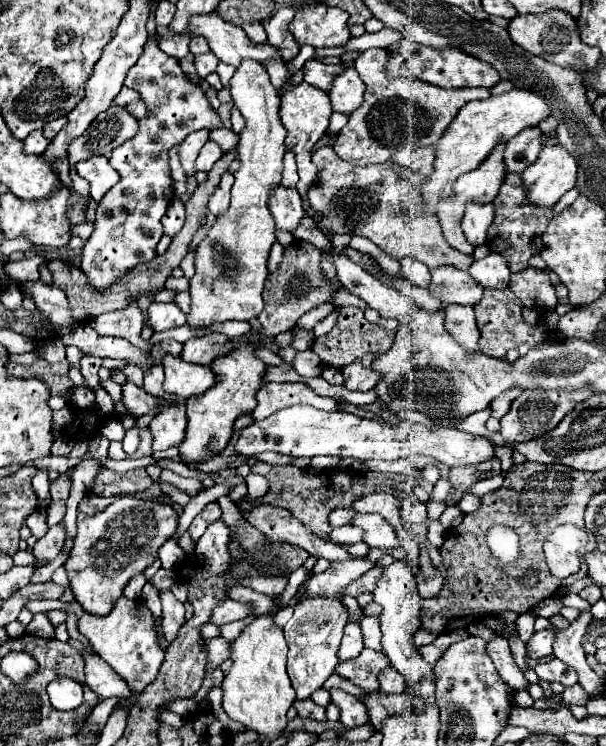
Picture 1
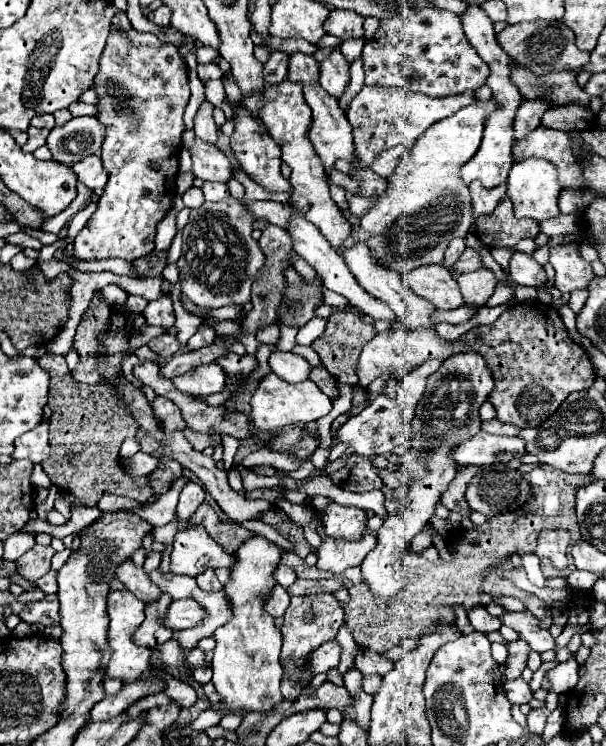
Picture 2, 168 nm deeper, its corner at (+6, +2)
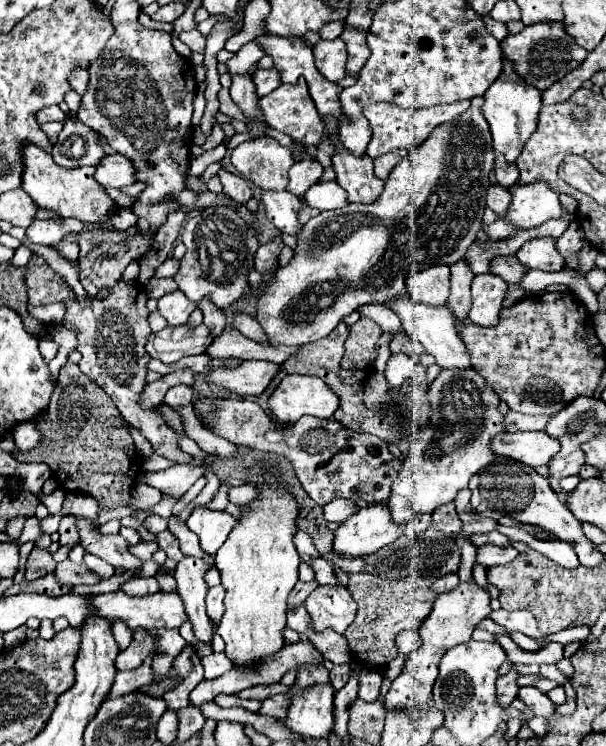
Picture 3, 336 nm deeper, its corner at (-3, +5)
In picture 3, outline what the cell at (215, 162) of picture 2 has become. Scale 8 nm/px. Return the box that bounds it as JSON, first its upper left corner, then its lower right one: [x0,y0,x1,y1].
[219,169,251,205]

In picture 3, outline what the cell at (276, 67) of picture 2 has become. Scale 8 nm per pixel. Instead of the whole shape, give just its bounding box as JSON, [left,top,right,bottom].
[253,67,281,97]

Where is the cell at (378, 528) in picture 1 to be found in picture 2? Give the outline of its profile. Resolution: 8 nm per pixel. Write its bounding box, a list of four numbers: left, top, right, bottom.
[322,502,366,540]

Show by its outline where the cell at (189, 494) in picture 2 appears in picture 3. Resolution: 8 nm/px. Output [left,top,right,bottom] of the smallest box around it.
[185,505,239,555]

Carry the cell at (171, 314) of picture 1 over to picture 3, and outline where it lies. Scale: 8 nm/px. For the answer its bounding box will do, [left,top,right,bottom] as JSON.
[159,291,197,325]

